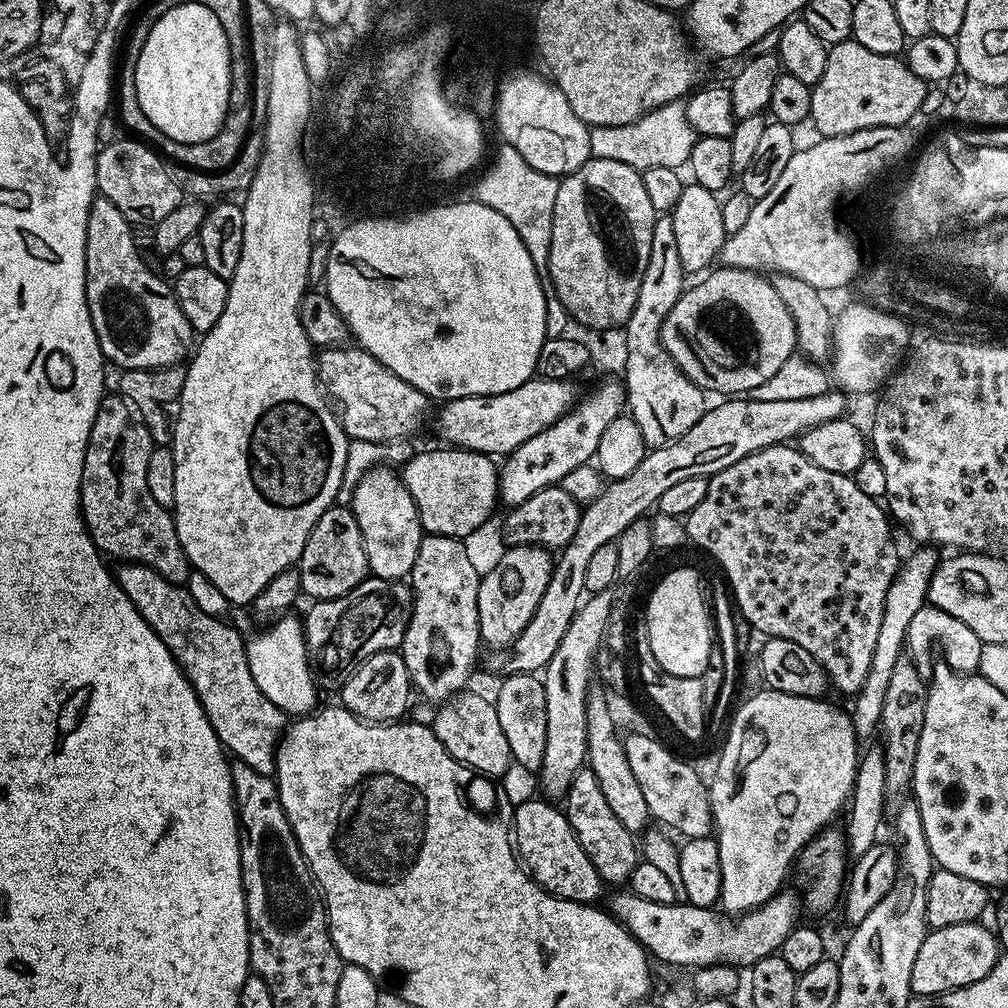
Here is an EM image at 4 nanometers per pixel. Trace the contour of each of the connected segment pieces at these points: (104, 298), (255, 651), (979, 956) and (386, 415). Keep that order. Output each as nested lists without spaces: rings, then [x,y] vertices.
[[[97,195],[90,206],[90,218],[86,226],[86,302],[92,325],[100,343],[100,349],[109,365],[117,364],[120,370],[129,368],[170,368],[189,359],[194,348],[194,333],[186,314],[176,301],[171,283],[155,276],[136,249],[132,237],[133,225],[105,196]]]
[[[289,614],[273,621],[266,632],[258,636],[248,636],[246,647],[250,674],[258,682],[258,690],[274,702],[289,717],[299,718],[311,713],[317,707],[318,689],[312,668],[308,665],[308,651],[304,637],[304,622],[299,615]]]
[[[972,921],[929,931],[918,949],[914,970],[910,973],[910,987],[917,997],[943,997],[944,993],[953,992],[955,988],[966,988],[980,981],[990,972],[999,960],[1000,943],[995,933],[982,925]]]
[[[359,346],[325,348],[316,362],[316,375],[326,389],[349,441],[384,444],[387,440],[404,440],[424,424],[430,401],[422,390],[414,390],[410,382],[402,382],[394,370],[382,366],[378,358]]]

